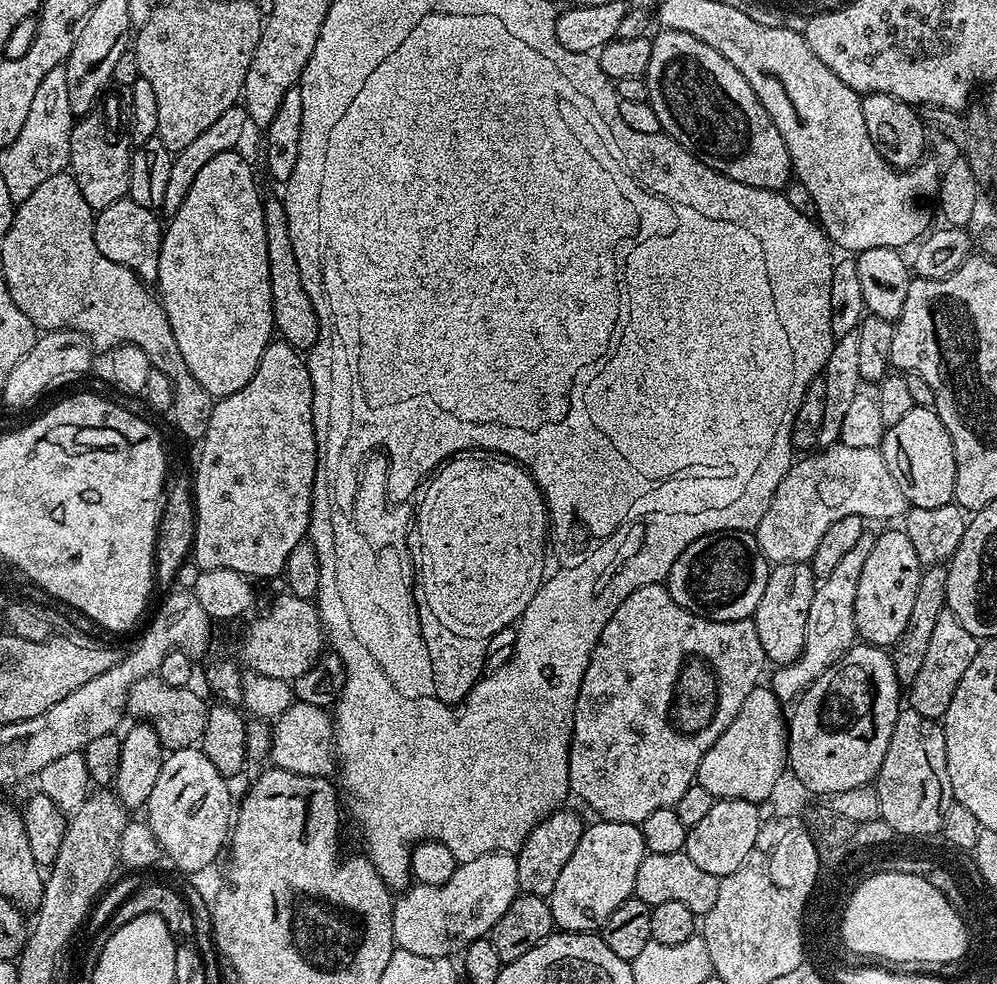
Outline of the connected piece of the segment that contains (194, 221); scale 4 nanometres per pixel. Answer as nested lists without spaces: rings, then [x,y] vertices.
[[[239,151],[223,152],[222,154],[214,154],[214,158],[210,158],[210,162],[206,162],[206,166],[202,166],[198,178],[194,178],[194,186],[190,186],[190,194],[186,194],[186,202],[182,202],[182,206],[178,206],[178,210],[167,221],[166,227],[163,229],[160,238],[160,257],[158,258],[158,274],[156,275],[154,284],[158,289],[158,299],[164,307],[166,318],[170,322],[170,330],[174,330],[174,339],[178,342],[178,351],[182,353],[182,358],[186,362],[186,366],[190,370],[190,374],[194,374],[194,378],[202,385],[202,390],[209,392],[213,398],[229,396],[230,394],[238,394],[238,390],[242,390],[242,386],[246,386],[246,382],[250,382],[250,378],[254,378],[254,370],[258,370],[258,362],[262,358],[262,354],[266,350],[266,346],[272,343],[274,339],[274,325],[272,323],[272,295],[270,294],[270,262],[266,254],[266,222],[264,221],[264,200],[260,196],[260,188],[256,185],[256,176],[252,173],[252,168],[248,165],[248,160],[244,156],[239,156]]]

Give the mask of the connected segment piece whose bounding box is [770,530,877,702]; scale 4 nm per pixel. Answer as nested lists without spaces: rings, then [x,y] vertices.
[[[865,530],[862,538],[854,545],[854,550],[848,551],[838,562],[837,568],[832,571],[827,578],[819,581],[814,594],[814,602],[810,602],[810,614],[808,615],[808,625],[806,626],[806,642],[799,658],[789,664],[779,665],[772,676],[770,687],[772,693],[782,702],[795,701],[799,696],[814,683],[819,676],[830,666],[834,666],[852,649],[852,645],[857,643],[856,623],[854,622],[854,598],[858,596],[858,578],[862,578],[862,566],[866,566],[866,557],[870,555],[870,550],[874,546],[877,533],[872,530]]]

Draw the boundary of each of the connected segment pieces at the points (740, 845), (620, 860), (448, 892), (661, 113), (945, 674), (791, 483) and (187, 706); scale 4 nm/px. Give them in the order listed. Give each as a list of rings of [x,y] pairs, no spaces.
[[[717,800],[699,820],[698,826],[688,830],[683,852],[709,874],[721,878],[734,874],[734,870],[750,858],[750,850],[754,850],[754,842],[758,842],[758,830],[762,823],[760,810],[749,800]]]
[[[597,819],[595,823],[589,823],[585,827],[578,846],[574,846],[574,854],[570,854],[570,862],[562,866],[562,874],[558,874],[558,883],[546,898],[552,911],[552,923],[562,932],[599,933],[610,914],[614,914],[614,910],[618,910],[622,902],[633,899],[636,890],[634,878],[638,878],[638,866],[642,866],[642,858],[646,855],[639,827],[613,820]]]
[[[491,852],[459,863],[450,881],[442,886],[411,885],[392,907],[393,943],[412,954],[452,958],[477,939],[487,937],[507,907],[520,894],[518,864],[513,853]]]
[[[669,28],[657,31],[657,33],[657,36],[651,37],[652,50],[646,79],[648,103],[652,105],[654,114],[658,114],[661,129],[667,135],[675,138],[686,150],[693,152],[699,160],[706,162],[706,166],[734,178],[734,182],[742,182],[746,186],[754,186],[771,192],[780,192],[787,188],[794,176],[790,162],[790,150],[786,150],[786,142],[782,142],[782,134],[778,130],[778,126],[774,126],[774,118],[770,118],[770,114],[766,114],[766,106],[762,106],[762,102],[758,102],[758,94],[754,94],[750,82],[746,82],[746,78],[742,78],[742,74],[738,74],[738,70],[734,70],[732,63],[726,62],[726,58],[722,58],[722,54],[718,54],[718,50],[714,50],[714,46],[706,46],[706,42],[702,42],[702,38],[694,38],[694,34],[686,34],[682,30],[670,30]]]
[[[945,610],[934,625],[934,634],[930,638],[930,647],[926,649],[926,658],[922,661],[922,670],[918,678],[907,689],[907,703],[918,714],[926,714],[926,718],[940,720],[950,710],[950,702],[954,699],[954,690],[958,690],[958,682],[962,682],[962,674],[966,674],[970,662],[974,662],[974,654],[978,654],[981,641],[954,614]]]
[[[835,443],[831,448],[820,448],[805,455],[805,460],[797,459],[789,468],[786,478],[778,482],[778,490],[774,490],[774,498],[770,498],[770,506],[766,514],[762,514],[762,522],[754,529],[754,535],[762,554],[773,565],[802,564],[811,561],[814,550],[818,550],[818,542],[822,542],[822,534],[838,522],[838,518],[863,516],[865,521],[896,520],[899,521],[910,505],[906,494],[898,490],[898,482],[886,470],[884,455],[879,448],[858,450],[858,446],[846,446]]]
[[[156,674],[143,676],[128,691],[127,715],[136,722],[149,724],[158,734],[165,749],[191,748],[199,745],[206,730],[206,714],[209,705],[195,692],[195,687],[179,688],[160,680]]]

